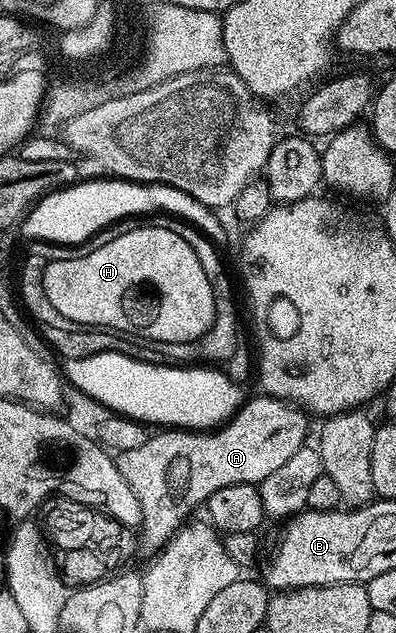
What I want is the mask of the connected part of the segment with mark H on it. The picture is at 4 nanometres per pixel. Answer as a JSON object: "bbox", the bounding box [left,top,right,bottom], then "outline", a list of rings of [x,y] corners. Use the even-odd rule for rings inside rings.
{"bbox":[44,223,216,343],"outline":[[[146,223],[139,224],[138,229],[129,231],[126,235],[121,235],[112,243],[97,248],[96,251],[92,251],[92,255],[81,256],[80,259],[60,259],[59,261],[49,262],[44,271],[44,291],[52,302],[52,307],[56,307],[56,311],[60,311],[60,315],[64,315],[64,319],[72,319],[75,326],[101,327],[119,333],[131,333],[134,337],[141,337],[143,341],[159,341],[160,343],[195,341],[200,339],[212,327],[216,315],[212,284],[208,283],[208,278],[204,275],[204,270],[200,267],[196,253],[189,246],[187,238],[181,232],[168,231],[164,227],[150,227]]]}

